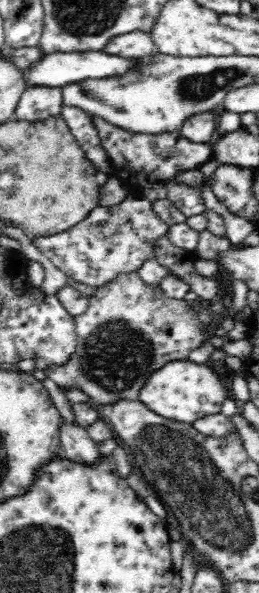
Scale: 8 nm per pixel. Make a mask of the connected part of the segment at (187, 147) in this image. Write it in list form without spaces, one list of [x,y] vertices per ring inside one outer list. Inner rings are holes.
[[[90,115],[94,123],[96,134],[99,137],[99,145],[102,147],[108,164],[110,164],[110,174],[118,177],[118,180],[127,189],[129,196],[138,197],[144,201],[150,201],[150,204],[156,204],[158,201],[166,200],[172,183],[172,178],[185,170],[194,170],[205,165],[212,160],[214,146],[212,142],[196,143],[185,138],[180,130],[164,131],[163,134],[144,134],[136,133],[130,130],[124,130],[120,126],[110,124],[106,119],[99,116]]]

